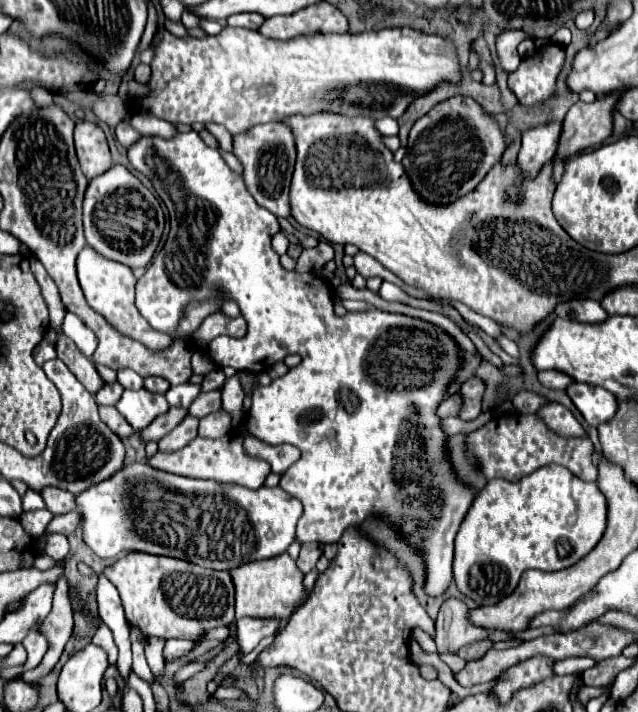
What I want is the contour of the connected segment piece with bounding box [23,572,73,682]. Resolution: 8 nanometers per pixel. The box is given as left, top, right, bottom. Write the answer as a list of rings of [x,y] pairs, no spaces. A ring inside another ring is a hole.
[[[65,572],[55,582],[55,586],[57,588],[55,588],[55,596],[53,596],[53,608],[39,628],[39,632],[49,642],[49,650],[47,650],[43,662],[35,670],[23,672],[25,682],[35,682],[35,680],[39,680],[41,676],[47,676],[53,670],[53,666],[57,664],[57,660],[59,660],[59,656],[61,656],[61,652],[63,652],[63,648],[65,648],[65,644],[67,644],[67,640],[73,632],[73,612],[69,608],[69,598],[67,598],[69,584],[67,584],[67,578],[65,578]]]

